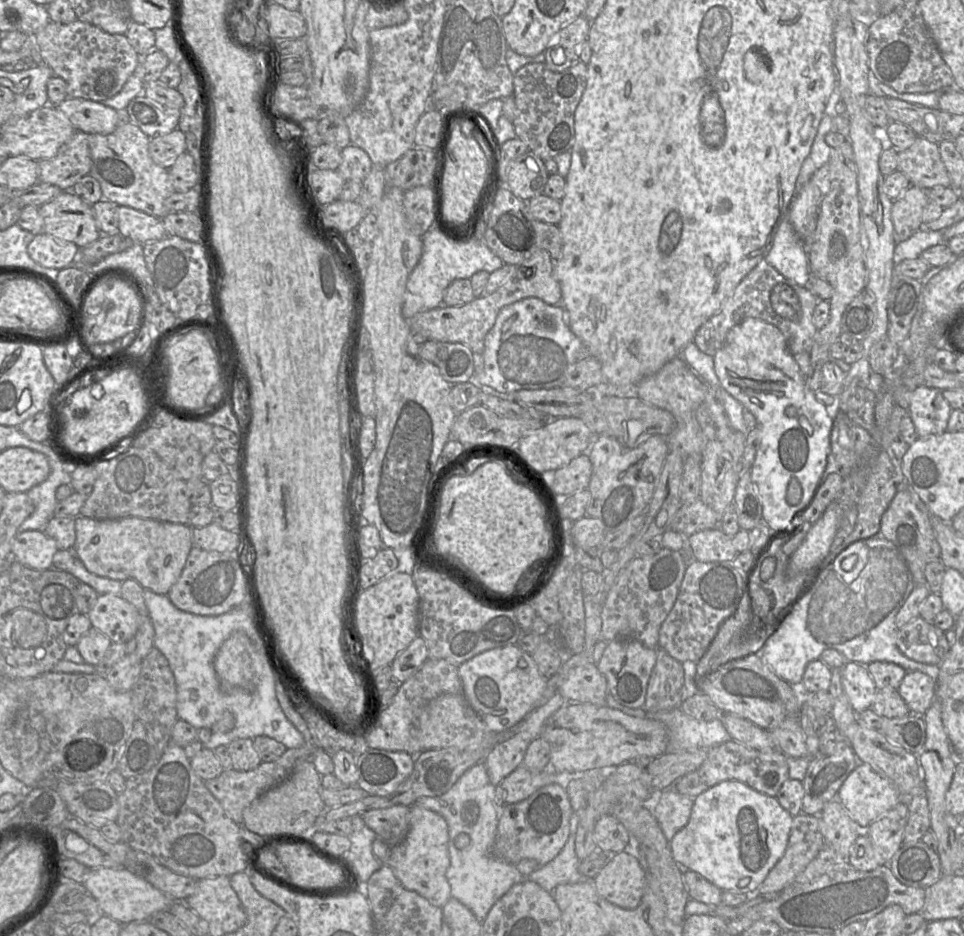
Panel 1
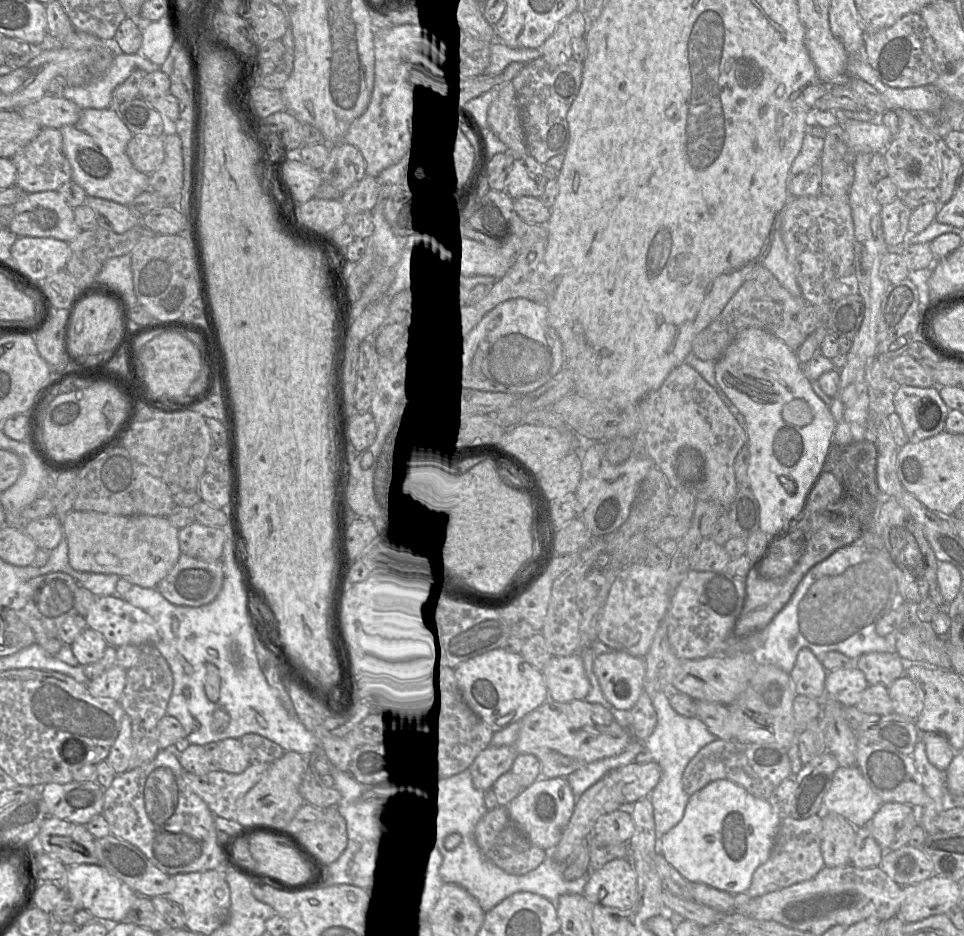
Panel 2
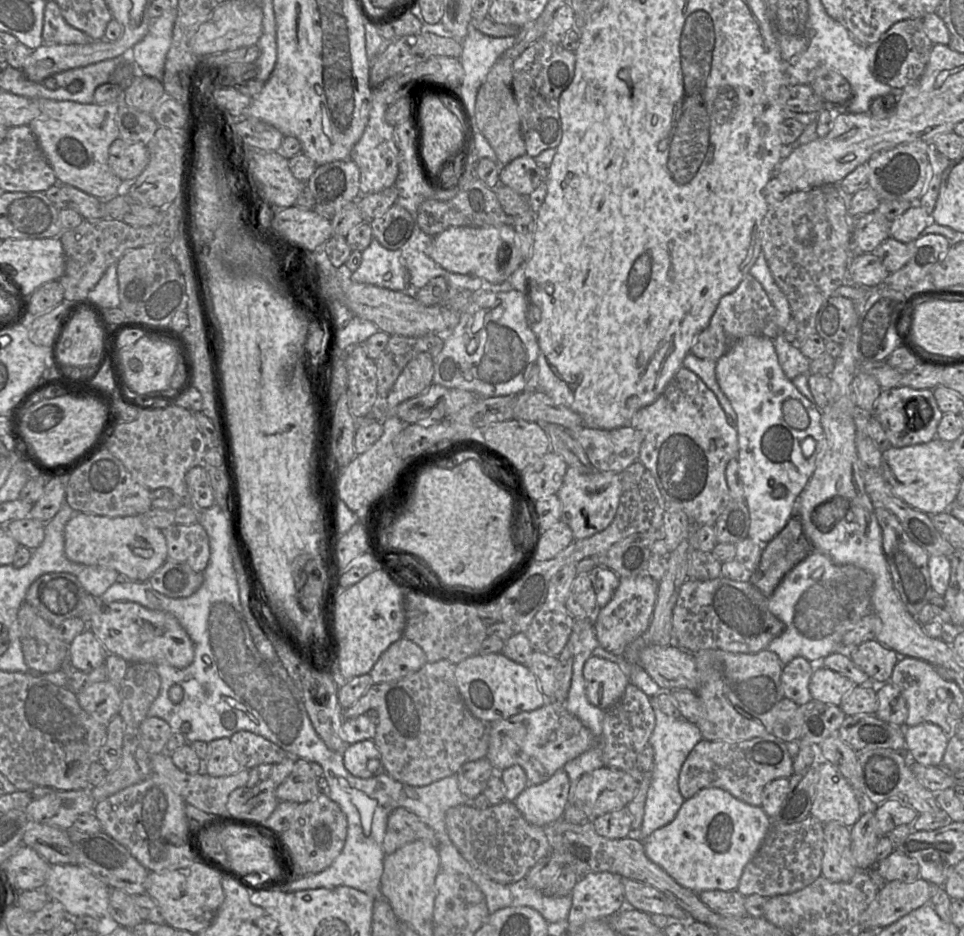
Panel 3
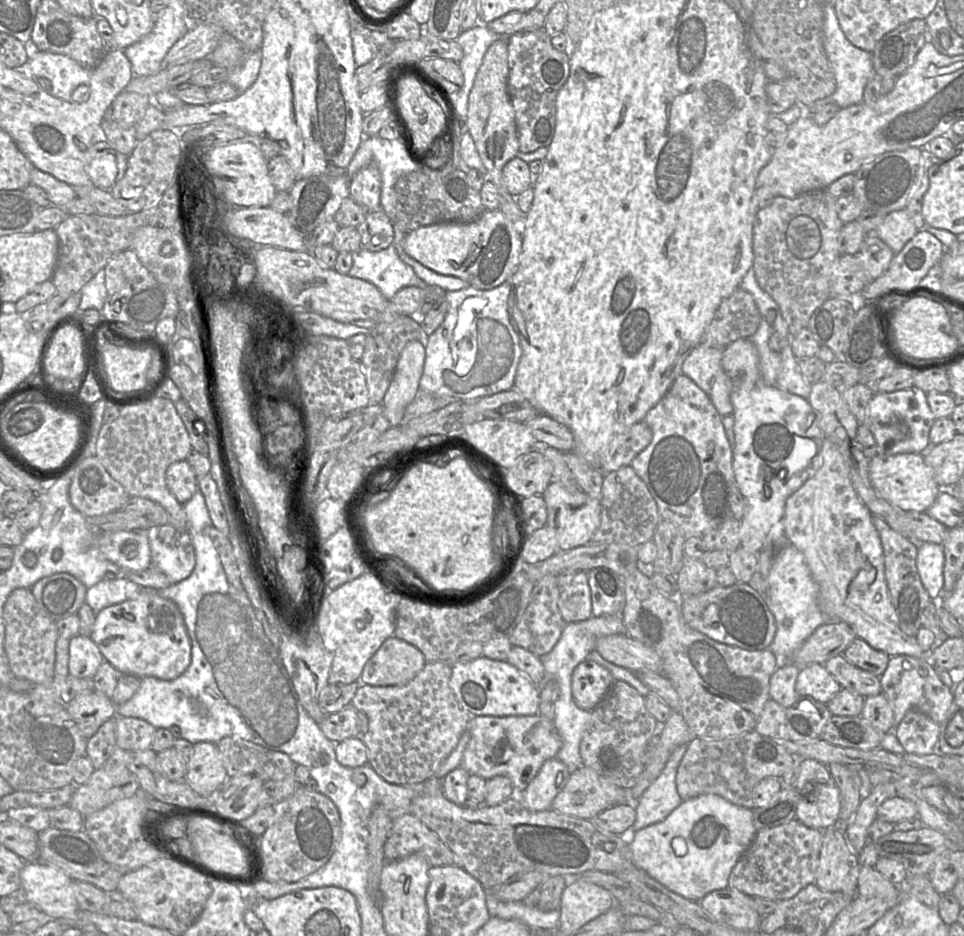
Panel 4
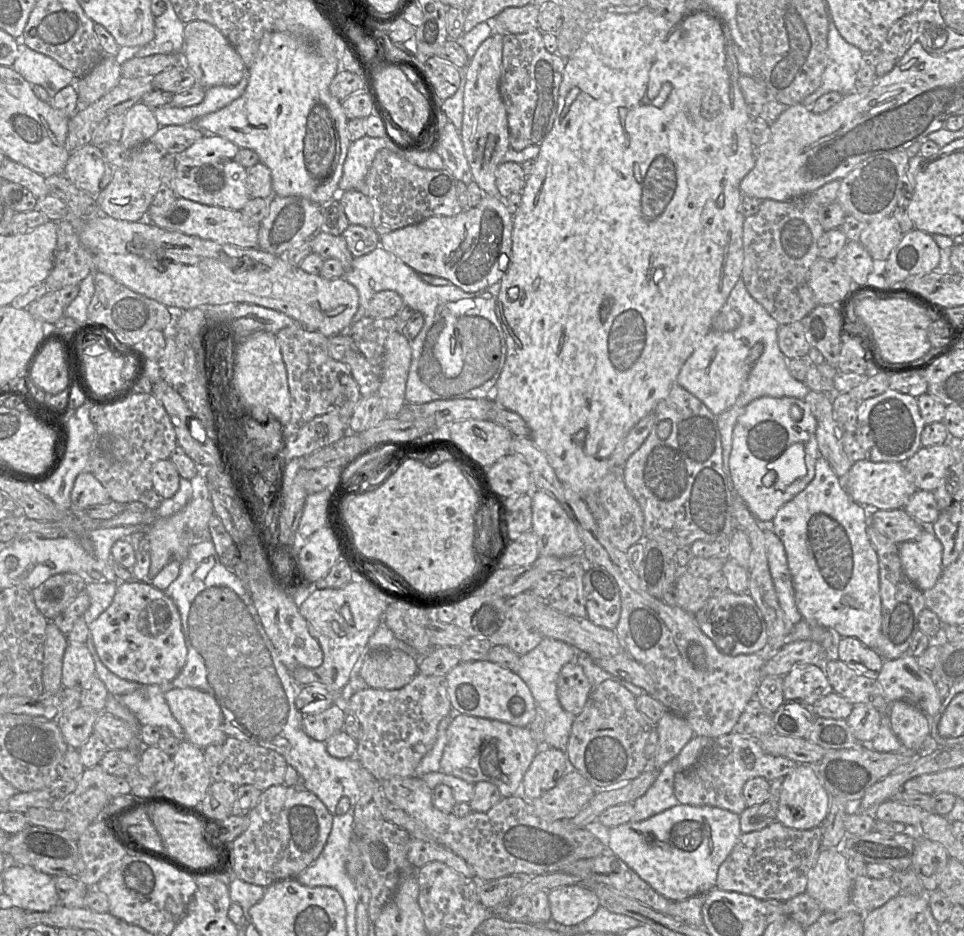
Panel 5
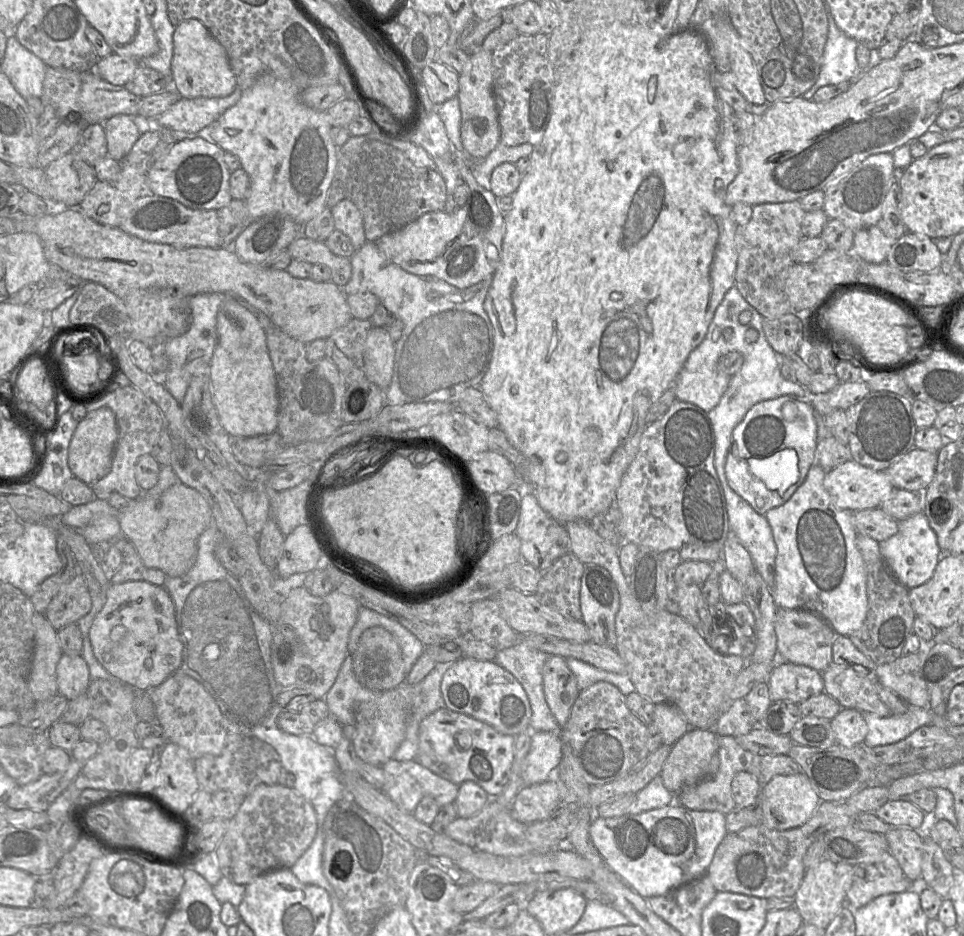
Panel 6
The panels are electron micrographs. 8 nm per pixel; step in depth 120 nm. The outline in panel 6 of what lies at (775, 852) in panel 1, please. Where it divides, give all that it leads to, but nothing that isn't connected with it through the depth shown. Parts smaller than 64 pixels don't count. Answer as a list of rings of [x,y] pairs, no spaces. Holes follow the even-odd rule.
[[[671,804],[640,814],[620,817],[596,817],[589,826],[592,843],[607,866],[644,898],[660,896],[704,875],[714,852],[727,835],[726,818],[720,812],[694,811],[679,804]]]

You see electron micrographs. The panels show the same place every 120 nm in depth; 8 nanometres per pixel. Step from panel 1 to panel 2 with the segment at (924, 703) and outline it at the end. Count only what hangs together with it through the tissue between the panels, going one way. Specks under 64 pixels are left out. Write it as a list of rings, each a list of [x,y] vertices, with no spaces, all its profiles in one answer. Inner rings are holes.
[[[904,674],[888,687],[888,692],[894,713],[917,719],[924,707],[924,692],[918,684]]]

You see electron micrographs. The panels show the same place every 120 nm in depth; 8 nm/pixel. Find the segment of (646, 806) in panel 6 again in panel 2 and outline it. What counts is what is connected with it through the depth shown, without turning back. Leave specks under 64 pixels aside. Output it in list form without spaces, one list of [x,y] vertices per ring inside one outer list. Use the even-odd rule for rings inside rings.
[[[659,692],[650,698],[656,711],[657,722],[654,731],[645,742],[645,749],[661,768],[660,780],[649,795],[654,813],[655,833],[659,840],[683,818],[690,798],[682,784],[682,776],[687,764],[701,748],[716,740],[717,737],[697,717],[678,714],[670,705],[669,694]]]

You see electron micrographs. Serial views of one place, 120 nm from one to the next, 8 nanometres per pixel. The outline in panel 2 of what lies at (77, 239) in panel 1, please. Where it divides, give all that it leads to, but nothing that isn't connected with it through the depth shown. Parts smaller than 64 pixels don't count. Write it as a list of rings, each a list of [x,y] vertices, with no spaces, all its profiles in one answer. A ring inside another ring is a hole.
[[[57,191],[27,193],[13,205],[14,217],[8,225],[18,237],[44,237],[70,242],[81,233],[74,211]]]

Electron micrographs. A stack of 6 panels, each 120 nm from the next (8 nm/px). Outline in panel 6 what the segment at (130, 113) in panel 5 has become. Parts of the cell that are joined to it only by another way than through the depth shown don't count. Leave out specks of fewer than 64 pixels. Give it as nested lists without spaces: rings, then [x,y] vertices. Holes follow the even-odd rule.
[[[117,114],[103,122],[107,140],[107,156],[120,161],[124,159],[141,133],[134,123],[134,116]]]

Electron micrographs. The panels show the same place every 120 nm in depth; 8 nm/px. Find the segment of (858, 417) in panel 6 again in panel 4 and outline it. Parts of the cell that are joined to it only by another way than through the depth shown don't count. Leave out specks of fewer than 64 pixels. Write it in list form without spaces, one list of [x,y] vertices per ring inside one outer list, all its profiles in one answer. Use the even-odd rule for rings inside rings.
[[[912,387],[894,392],[876,392],[870,400],[863,423],[875,437],[878,455],[925,453],[931,446],[929,432],[936,418],[928,402],[927,393]]]

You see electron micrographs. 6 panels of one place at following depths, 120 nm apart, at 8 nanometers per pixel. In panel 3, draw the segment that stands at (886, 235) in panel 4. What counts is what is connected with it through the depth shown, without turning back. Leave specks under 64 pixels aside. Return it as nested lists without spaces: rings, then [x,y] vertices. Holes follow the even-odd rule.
[[[916,204],[890,223],[890,237],[908,244],[917,239],[931,221],[931,215]]]

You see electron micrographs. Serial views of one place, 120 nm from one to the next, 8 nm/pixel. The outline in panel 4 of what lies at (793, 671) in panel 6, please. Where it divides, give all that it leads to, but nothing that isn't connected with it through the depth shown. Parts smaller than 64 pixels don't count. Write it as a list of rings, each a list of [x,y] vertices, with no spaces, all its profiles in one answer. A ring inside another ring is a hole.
[[[813,663],[802,667],[796,680],[795,690],[799,697],[811,697],[827,704],[842,687],[824,664]]]

